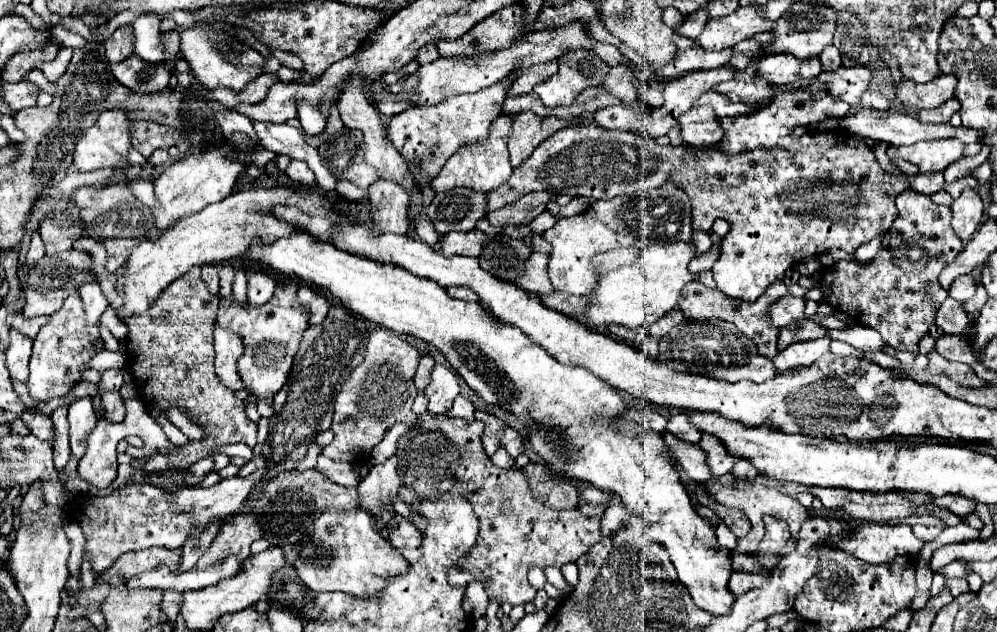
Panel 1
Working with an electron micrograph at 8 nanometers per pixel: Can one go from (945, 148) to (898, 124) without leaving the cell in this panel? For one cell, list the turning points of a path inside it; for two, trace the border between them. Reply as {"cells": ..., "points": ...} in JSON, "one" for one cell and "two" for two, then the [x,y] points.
{"cells":"two","points":[[890,144],[896,146],[911,146],[912,144],[915,144],[920,141],[941,139],[958,139],[959,141],[961,141],[961,143],[964,144]]}

